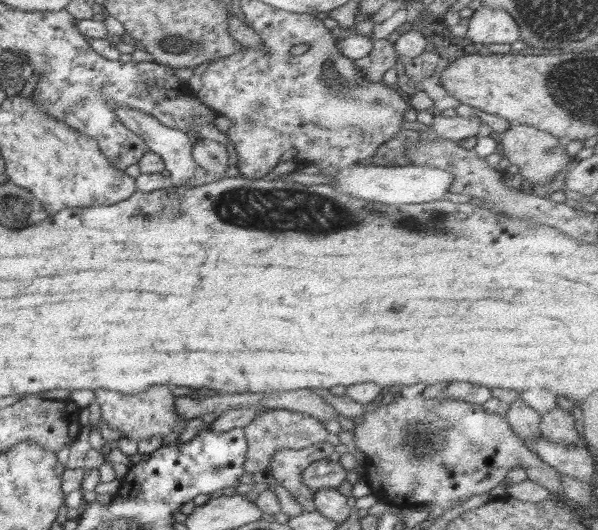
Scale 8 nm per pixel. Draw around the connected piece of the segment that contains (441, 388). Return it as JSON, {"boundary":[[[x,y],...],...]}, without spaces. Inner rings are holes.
{"boundary":[[[452,382],[427,385],[421,393],[426,399],[455,399],[475,403],[480,406],[492,399],[490,388],[472,385],[472,383]]]}

